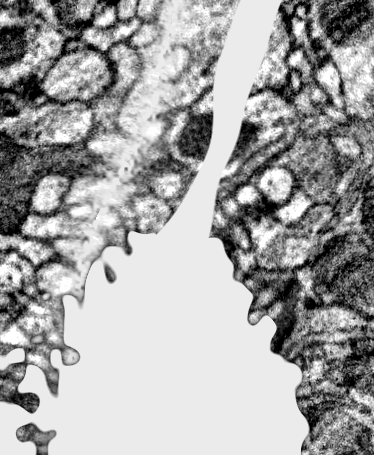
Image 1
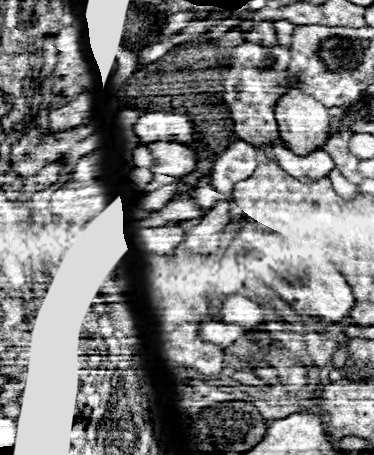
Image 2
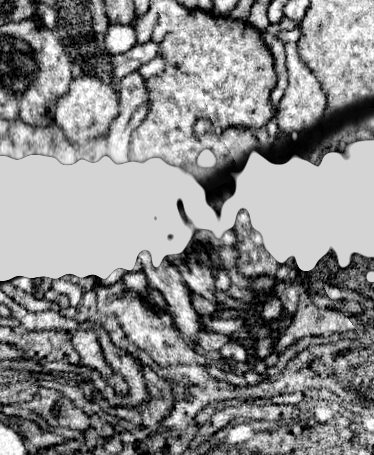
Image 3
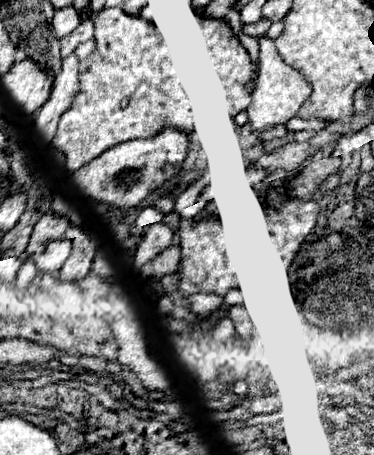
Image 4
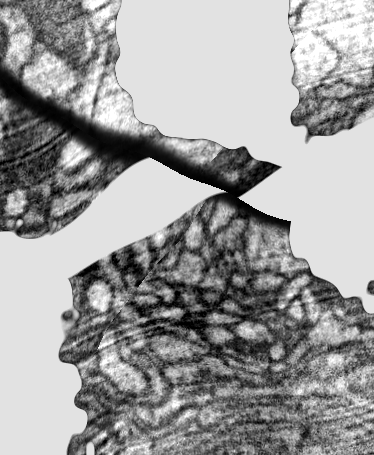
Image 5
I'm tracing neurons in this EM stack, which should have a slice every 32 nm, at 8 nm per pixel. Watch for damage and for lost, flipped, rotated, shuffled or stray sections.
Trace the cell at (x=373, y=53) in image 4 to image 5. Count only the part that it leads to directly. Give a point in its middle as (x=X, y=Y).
(x=357, y=6)

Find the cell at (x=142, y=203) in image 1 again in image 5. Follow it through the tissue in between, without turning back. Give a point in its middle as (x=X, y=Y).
(x=194, y=234)

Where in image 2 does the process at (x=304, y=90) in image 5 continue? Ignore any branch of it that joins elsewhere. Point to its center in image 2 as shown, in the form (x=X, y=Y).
(x=361, y=352)

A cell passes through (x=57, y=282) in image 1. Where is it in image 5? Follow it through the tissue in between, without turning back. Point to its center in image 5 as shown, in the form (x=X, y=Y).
(x=100, y=296)

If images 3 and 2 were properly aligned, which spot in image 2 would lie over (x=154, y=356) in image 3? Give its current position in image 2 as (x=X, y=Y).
(x=59, y=190)

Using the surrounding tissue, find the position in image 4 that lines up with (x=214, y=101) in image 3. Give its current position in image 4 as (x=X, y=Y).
(x=150, y=103)

